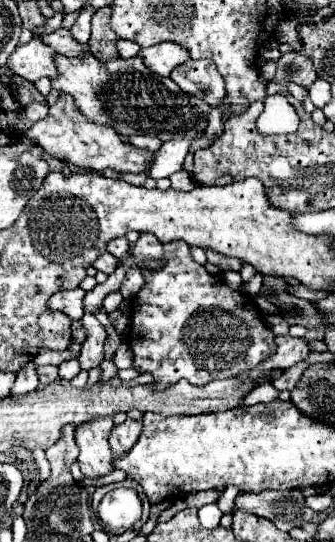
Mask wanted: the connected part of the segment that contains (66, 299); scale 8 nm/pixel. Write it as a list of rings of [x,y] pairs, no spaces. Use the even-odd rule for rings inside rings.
[[[72,288],[72,290],[60,290],[50,298],[50,308],[52,310],[60,310],[66,316],[70,316],[70,320],[80,320],[84,316],[84,308],[82,308],[82,300],[84,300],[84,290],[82,288]]]

